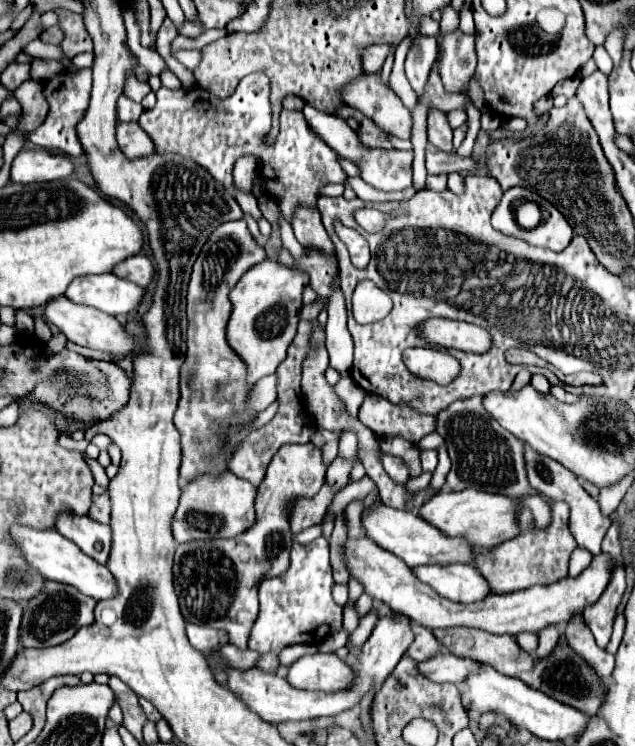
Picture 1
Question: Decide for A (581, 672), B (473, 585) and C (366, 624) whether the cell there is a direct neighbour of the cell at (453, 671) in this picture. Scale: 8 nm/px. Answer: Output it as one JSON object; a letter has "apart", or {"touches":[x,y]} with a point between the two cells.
{"A":{"touches":[458,655]},"B":"apart","C":"apart"}

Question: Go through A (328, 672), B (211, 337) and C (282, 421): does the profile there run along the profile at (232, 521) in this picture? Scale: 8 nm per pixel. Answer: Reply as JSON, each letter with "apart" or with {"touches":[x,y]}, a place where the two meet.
{"A":"apart","B":{"touches":[206,473]},"C":{"touches":[242,478]}}

